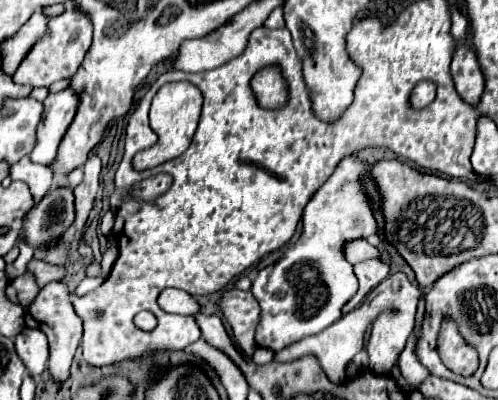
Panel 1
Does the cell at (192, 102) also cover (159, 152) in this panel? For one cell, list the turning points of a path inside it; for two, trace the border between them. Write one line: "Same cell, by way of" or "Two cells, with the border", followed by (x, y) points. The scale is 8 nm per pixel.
Same cell, by way of (173, 125)

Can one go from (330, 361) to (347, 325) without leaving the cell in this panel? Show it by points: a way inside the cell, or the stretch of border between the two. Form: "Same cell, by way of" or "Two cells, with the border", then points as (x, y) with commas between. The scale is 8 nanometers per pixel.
Same cell, by way of (346, 344)

